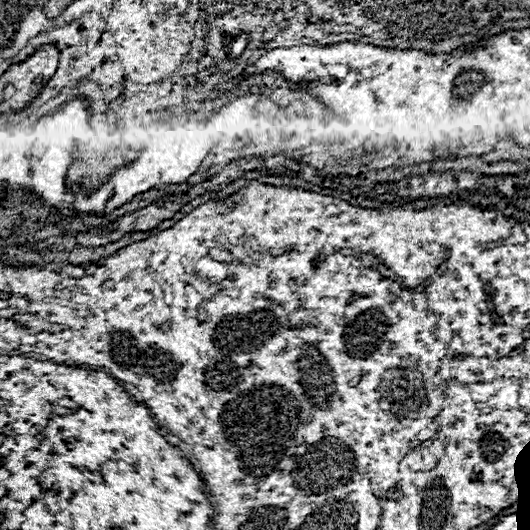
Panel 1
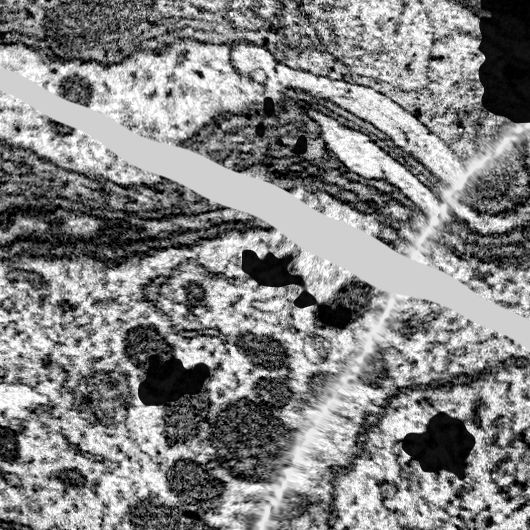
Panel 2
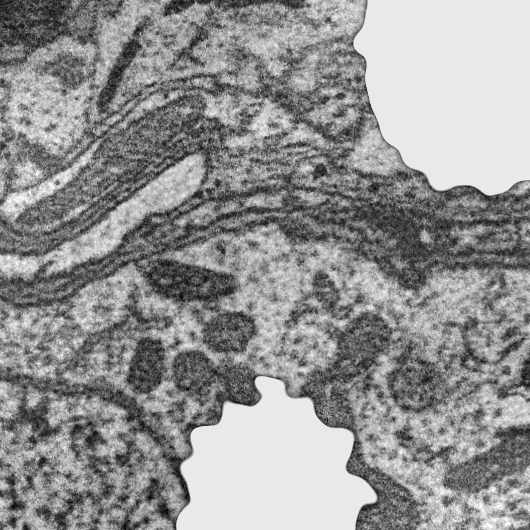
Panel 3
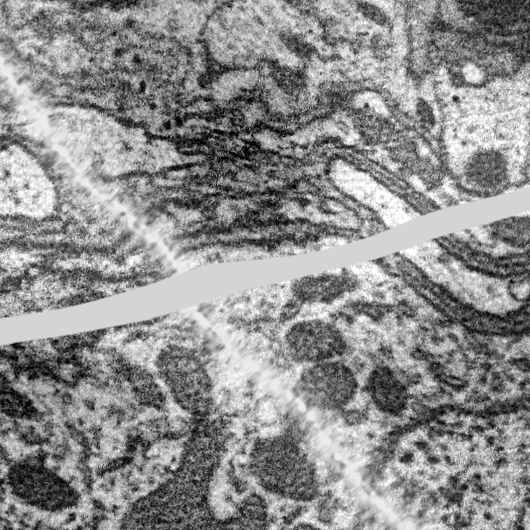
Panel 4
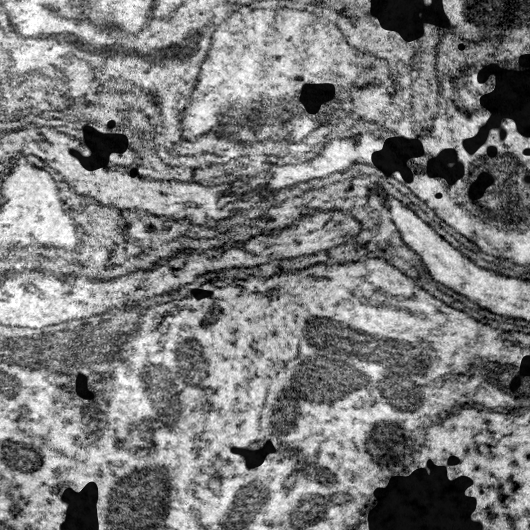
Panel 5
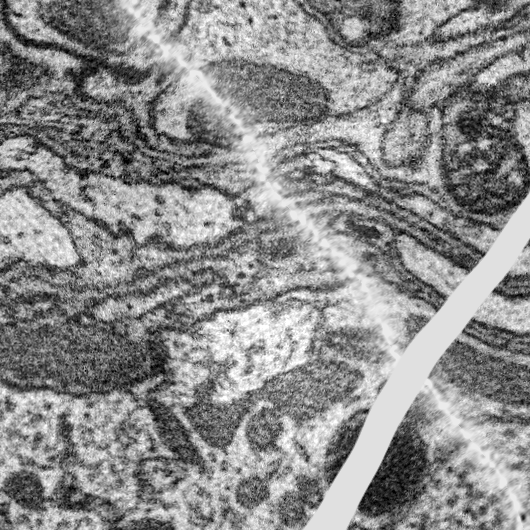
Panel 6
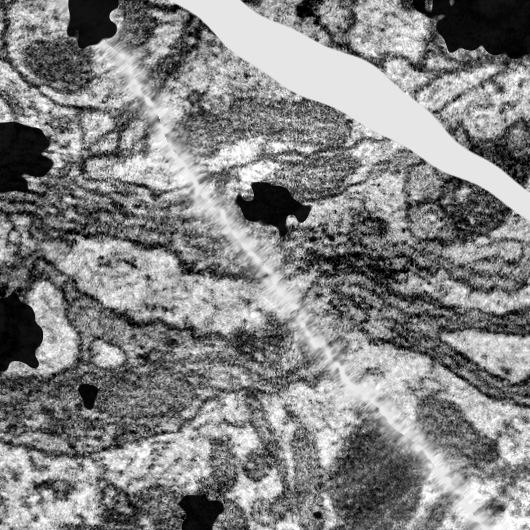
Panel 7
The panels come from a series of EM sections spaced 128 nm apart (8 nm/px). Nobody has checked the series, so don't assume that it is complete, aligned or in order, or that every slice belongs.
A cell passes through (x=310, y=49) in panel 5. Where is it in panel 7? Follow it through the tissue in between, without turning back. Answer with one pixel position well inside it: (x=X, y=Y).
(x=251, y=104)

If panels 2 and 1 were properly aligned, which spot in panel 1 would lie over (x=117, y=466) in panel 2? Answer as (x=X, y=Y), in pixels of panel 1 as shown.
(x=390, y=461)

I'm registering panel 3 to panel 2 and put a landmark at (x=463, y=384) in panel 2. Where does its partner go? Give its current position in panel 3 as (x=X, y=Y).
(x=56, y=378)

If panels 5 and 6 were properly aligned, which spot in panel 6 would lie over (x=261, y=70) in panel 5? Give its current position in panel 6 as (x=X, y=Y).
(x=244, y=50)

